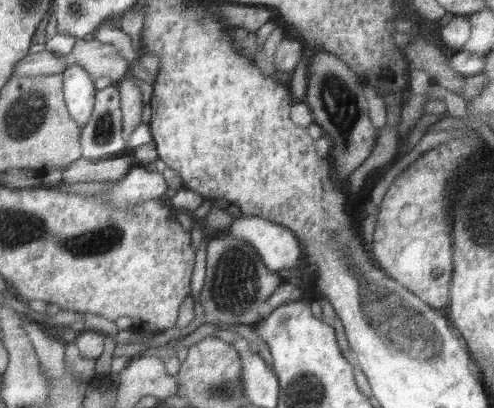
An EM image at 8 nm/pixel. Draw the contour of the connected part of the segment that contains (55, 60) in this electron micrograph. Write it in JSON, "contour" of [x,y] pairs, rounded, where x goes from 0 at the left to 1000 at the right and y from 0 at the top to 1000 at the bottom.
{"contour":[[[97,120],[77,130],[59,132],[43,147],[32,169],[32,186],[61,191],[63,186],[107,184],[132,179],[150,154],[148,132],[136,142],[121,142],[111,127]]]}

